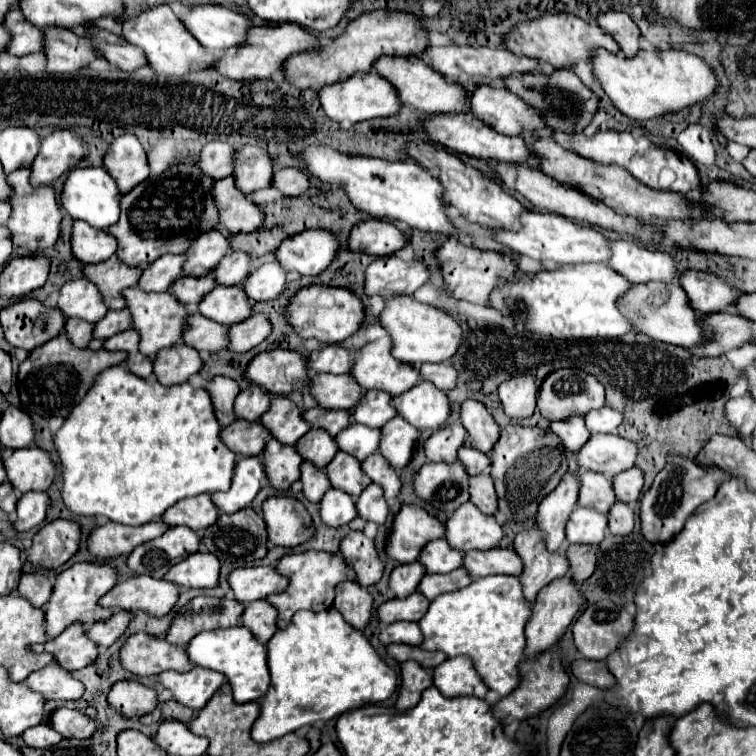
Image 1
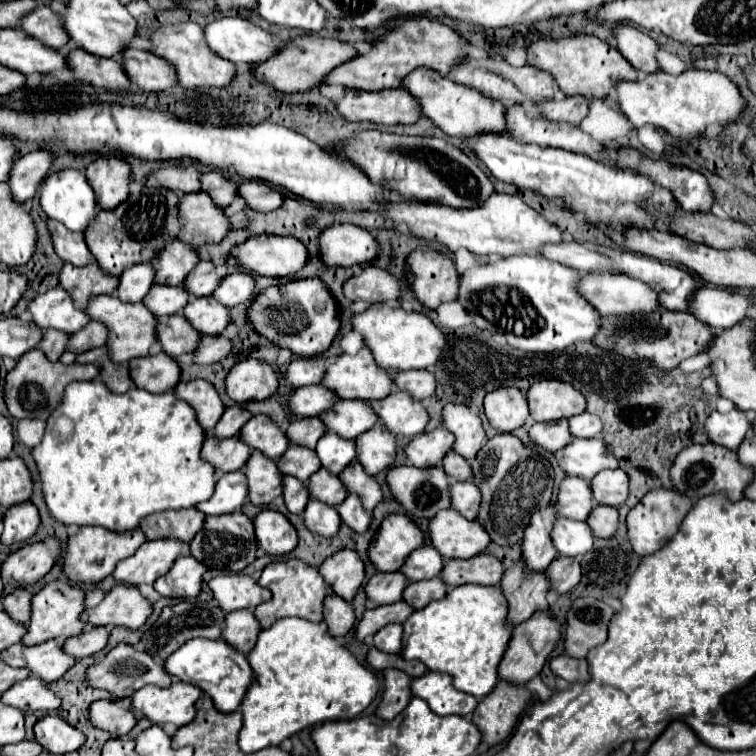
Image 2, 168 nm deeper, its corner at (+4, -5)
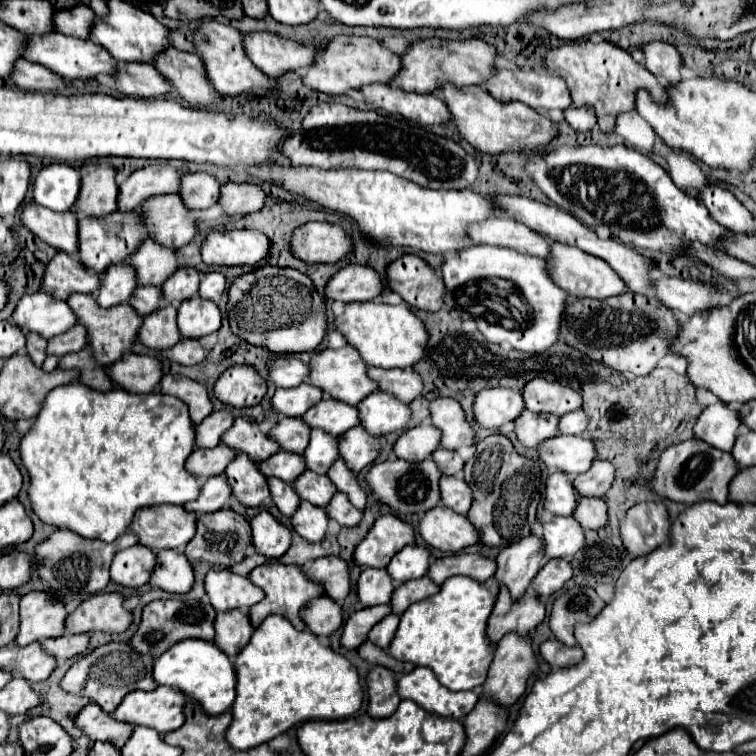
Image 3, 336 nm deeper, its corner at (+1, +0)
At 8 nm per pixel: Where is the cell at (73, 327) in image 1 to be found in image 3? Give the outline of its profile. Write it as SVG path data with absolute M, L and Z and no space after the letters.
M27 333L27 353L33 359L33 363L41 367L47 357L47 339L35 333Z

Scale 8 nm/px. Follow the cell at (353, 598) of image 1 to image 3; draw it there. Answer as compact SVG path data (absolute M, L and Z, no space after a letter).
M323 595L307 603L307 607L303 609L303 621L315 635L327 637L343 625L343 609L341 605L337 605L337 601Z

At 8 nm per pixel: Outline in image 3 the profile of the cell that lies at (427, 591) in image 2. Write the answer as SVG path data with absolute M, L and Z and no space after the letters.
M427 575L415 579L415 581L407 581L407 583L399 585L393 593L393 599L391 599L393 613L401 615L409 605L413 605L429 595L435 595L437 591L439 591L439 585L431 583L431 579L427 579Z

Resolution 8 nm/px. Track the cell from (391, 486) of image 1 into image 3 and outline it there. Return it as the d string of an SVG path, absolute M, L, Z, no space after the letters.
M337 459L333 465L331 465L331 471L327 471L327 477L331 479L331 483L341 491L345 493L351 503L355 507L359 507L361 511L365 509L367 505L367 491L359 485L357 477L353 475L353 471L347 467L347 463L343 459Z

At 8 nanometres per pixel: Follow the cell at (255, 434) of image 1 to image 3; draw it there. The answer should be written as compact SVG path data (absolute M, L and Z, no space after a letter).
M223 443L213 449L197 447L187 459L187 469L193 471L193 475L197 475L201 481L205 481L207 477L221 475L227 469L227 465L231 463L231 459L235 459L237 453L239 451L235 451Z

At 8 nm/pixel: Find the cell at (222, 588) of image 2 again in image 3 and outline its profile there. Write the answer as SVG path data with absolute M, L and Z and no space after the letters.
M229 569L209 571L205 575L205 591L217 611L249 609L265 599L265 593L253 585L249 577L237 575Z

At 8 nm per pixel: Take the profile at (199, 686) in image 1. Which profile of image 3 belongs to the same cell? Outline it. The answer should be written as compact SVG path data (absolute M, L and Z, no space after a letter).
M167 685L155 691L131 691L115 709L113 717L131 725L145 725L161 731L163 735L179 729L185 723L185 693Z

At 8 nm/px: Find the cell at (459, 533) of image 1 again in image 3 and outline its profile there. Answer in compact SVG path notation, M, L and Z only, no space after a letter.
M445 505L433 507L425 513L419 521L419 535L427 545L445 553L457 553L479 543L479 531L475 531L471 521Z

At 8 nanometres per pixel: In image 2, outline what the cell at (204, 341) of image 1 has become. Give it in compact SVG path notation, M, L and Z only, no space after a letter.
M178 312L176 316L158 320L156 340L162 344L162 350L168 356L178 358L180 354L196 350L196 346L200 342L200 334L196 330L192 330L188 320L184 320L184 316Z

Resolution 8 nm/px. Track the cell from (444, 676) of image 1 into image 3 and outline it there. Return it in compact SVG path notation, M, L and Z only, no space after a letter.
M415 667L411 673L403 675L397 681L397 691L401 699L413 699L423 709L453 719L465 719L479 699L473 691L449 691L429 667Z

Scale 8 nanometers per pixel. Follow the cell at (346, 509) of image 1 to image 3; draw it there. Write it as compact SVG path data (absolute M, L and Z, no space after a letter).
M303 501L293 515L293 529L311 543L319 543L325 537L327 525L329 525L327 509L315 507L307 501Z

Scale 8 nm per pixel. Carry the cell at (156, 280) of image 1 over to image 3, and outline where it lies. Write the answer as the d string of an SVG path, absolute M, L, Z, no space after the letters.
M117 263L111 271L103 273L103 287L97 291L97 303L101 307L119 305L131 299L137 289L137 271L131 263Z

